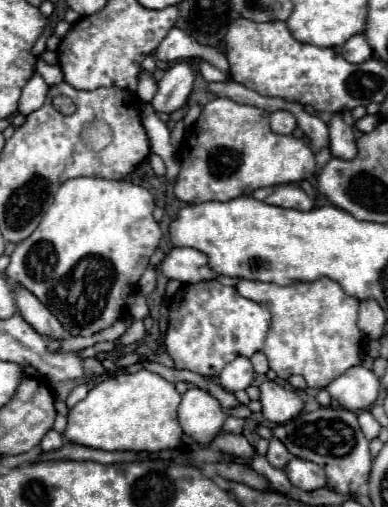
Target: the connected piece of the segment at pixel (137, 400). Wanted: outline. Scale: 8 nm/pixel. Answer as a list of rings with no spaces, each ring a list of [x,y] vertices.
[[[148,369],[106,377],[88,391],[86,399],[70,409],[64,435],[72,443],[104,451],[178,449],[182,443],[182,429],[178,425],[180,401],[182,397],[174,389],[174,383]]]

